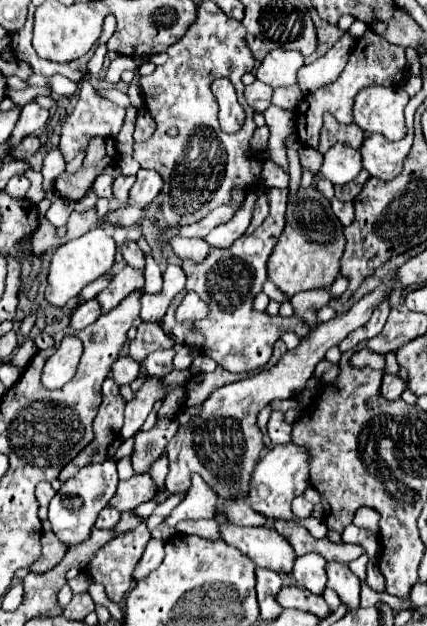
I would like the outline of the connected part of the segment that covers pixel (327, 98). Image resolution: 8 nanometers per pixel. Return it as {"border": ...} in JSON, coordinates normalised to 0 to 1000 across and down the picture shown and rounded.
{"border":[[[859,50],[845,62],[836,62],[831,78],[817,88],[817,101],[808,104],[808,110],[799,113],[794,126],[766,139],[752,139],[724,152],[710,155],[710,161],[700,165],[696,177],[691,177],[691,196],[696,196],[696,216],[700,225],[714,235],[733,235],[742,238],[747,228],[747,206],[756,196],[756,181],[770,177],[785,184],[787,192],[796,198],[815,200],[827,195],[827,168],[831,152],[871,136],[897,139],[930,139],[944,129],[944,110],[948,110],[948,78],[934,72],[916,72],[906,62],[878,56],[874,50]]]}

